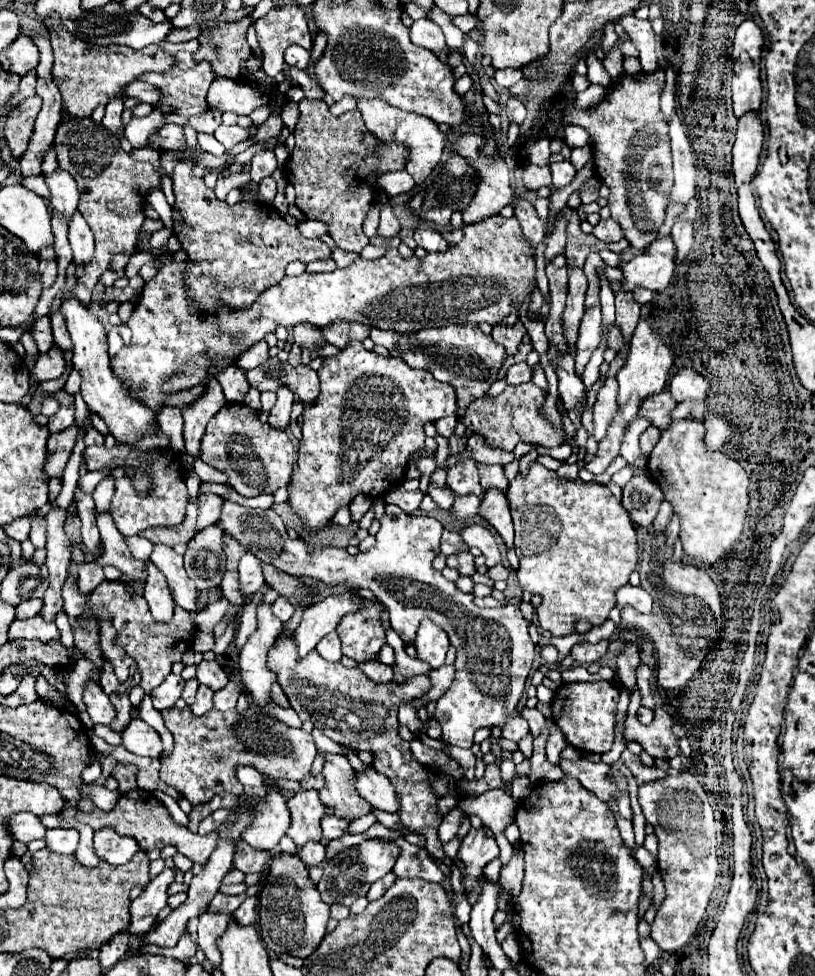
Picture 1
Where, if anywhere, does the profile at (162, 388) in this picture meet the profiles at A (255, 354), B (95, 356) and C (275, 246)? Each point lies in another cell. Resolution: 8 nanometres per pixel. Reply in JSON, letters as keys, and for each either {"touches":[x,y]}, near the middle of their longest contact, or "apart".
{"A":{"touches":[247,349]},"B":{"touches":[128,390]},"C":{"touches":[221,306]}}

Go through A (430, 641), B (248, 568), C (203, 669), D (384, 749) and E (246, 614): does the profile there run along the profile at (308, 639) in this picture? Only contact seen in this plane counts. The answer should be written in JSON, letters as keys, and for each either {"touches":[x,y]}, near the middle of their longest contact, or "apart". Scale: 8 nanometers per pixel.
{"A":"apart","B":"apart","C":"apart","D":{"touches":[296,649]},"E":"apart"}

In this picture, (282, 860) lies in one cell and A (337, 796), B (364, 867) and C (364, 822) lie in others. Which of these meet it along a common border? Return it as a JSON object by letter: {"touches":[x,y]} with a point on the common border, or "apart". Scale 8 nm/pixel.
{"A":"apart","B":{"touches":[321,897]},"C":"apart"}

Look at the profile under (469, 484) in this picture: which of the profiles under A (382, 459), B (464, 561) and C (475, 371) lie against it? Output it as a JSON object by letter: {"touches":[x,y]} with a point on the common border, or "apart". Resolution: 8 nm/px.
{"A":"apart","B":"apart","C":"apart"}

